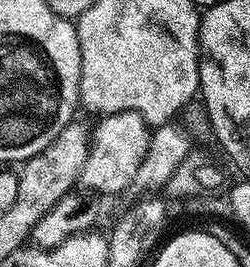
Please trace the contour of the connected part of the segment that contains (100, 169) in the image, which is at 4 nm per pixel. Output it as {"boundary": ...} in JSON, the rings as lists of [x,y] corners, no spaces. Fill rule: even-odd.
{"boundary":[[[123,111],[122,113],[114,113],[113,115],[103,116],[99,120],[100,123],[90,131],[91,143],[89,145],[89,155],[86,157],[86,163],[82,166],[79,178],[79,186],[87,189],[92,193],[105,193],[104,191],[124,191],[129,186],[135,184],[136,174],[142,165],[142,157],[146,157],[146,149],[148,148],[148,136],[150,128],[146,120],[138,113],[133,111]]]}

